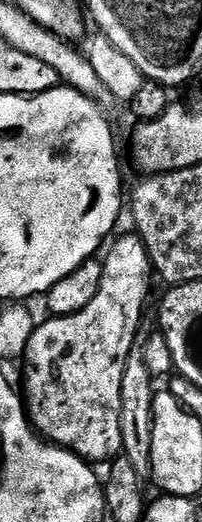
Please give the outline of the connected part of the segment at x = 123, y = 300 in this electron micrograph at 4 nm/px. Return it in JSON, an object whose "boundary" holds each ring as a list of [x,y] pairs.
{"boundary":[[[139,234],[124,235],[112,247],[108,260],[104,263],[104,280],[101,278],[98,283],[99,290],[93,295],[91,303],[87,307],[77,310],[75,313],[65,314],[63,317],[52,317],[49,323],[37,326],[29,336],[26,345],[24,359],[24,391],[22,387],[22,399],[26,404],[26,414],[35,430],[45,440],[56,445],[70,445],[81,459],[91,461],[93,464],[100,463],[103,459],[112,459],[116,454],[120,455],[124,450],[124,434],[126,432],[126,407],[124,411],[124,378],[128,375],[128,358],[136,347],[136,334],[140,331],[140,318],[144,315],[144,306],[148,303],[148,294],[152,291],[152,275],[154,279],[154,264],[148,257],[148,251]]]}

